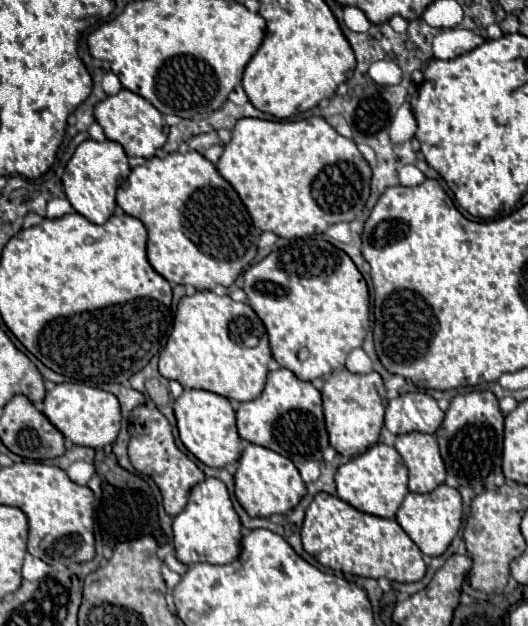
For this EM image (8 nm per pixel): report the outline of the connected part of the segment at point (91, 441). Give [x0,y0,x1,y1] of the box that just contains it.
[42,381,122,449]

